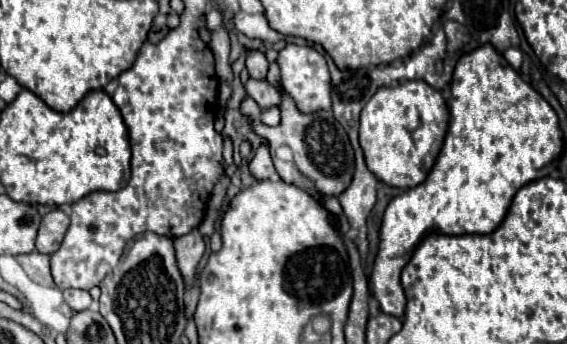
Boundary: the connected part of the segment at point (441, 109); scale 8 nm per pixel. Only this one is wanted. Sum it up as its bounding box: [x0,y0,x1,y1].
[360,80,448,188]

